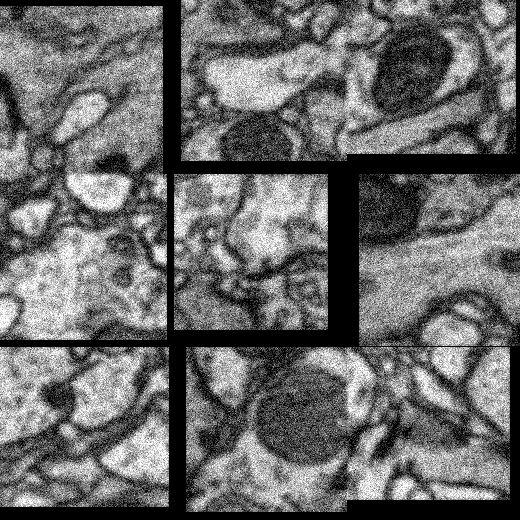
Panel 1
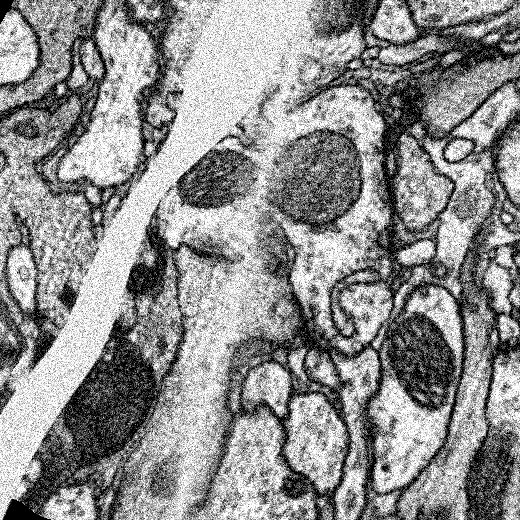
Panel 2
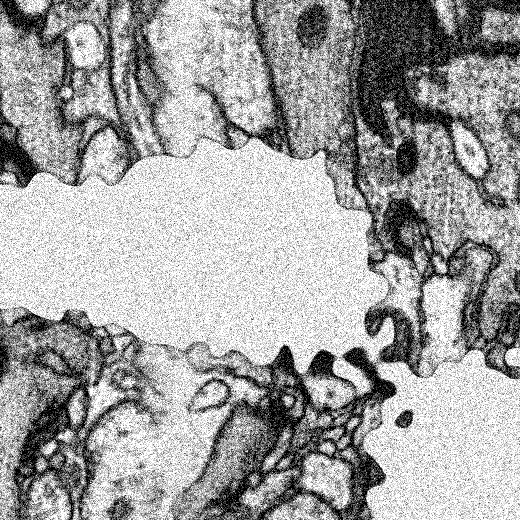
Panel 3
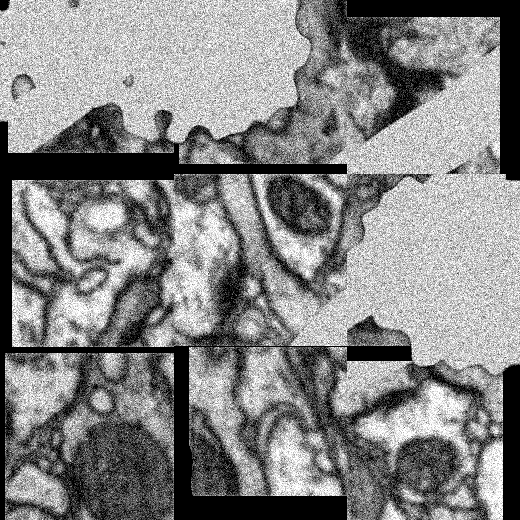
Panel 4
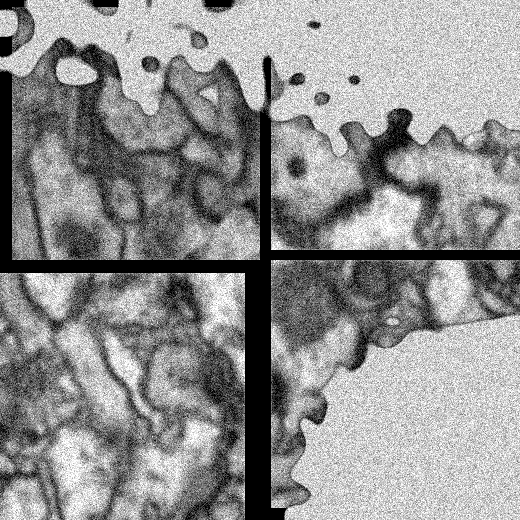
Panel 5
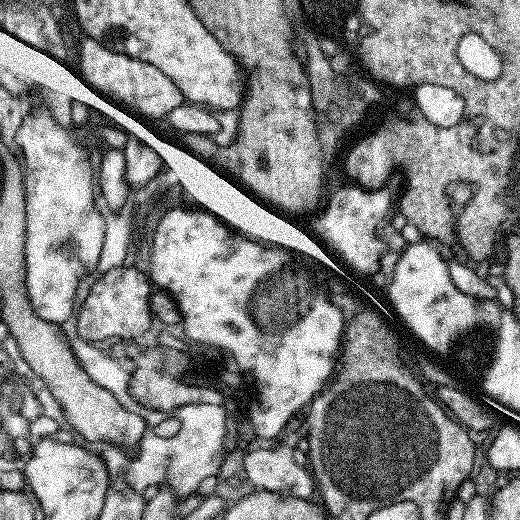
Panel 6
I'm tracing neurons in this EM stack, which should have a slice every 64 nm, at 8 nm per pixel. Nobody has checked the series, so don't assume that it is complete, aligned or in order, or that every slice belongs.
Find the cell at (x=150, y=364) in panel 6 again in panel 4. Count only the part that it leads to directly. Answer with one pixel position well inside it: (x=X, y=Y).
(x=118, y=247)

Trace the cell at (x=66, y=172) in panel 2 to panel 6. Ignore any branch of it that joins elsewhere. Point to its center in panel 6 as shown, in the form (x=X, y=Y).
(x=465, y=356)

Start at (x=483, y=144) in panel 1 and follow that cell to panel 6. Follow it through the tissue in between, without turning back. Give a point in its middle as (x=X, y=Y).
(x=0, y=333)

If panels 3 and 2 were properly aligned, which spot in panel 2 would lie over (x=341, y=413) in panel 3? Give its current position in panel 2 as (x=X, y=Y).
(x=365, y=77)

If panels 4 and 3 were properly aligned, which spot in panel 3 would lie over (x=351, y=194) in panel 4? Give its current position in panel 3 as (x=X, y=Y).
(x=14, y=360)

